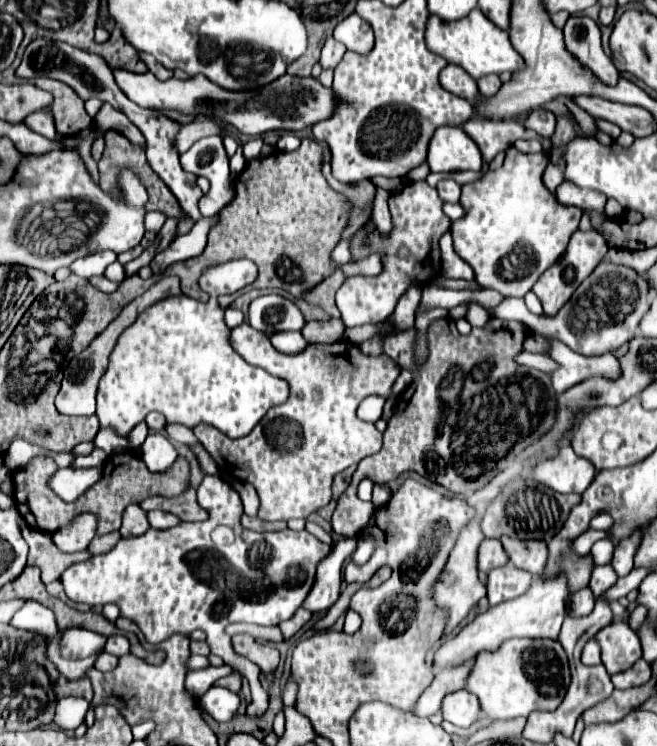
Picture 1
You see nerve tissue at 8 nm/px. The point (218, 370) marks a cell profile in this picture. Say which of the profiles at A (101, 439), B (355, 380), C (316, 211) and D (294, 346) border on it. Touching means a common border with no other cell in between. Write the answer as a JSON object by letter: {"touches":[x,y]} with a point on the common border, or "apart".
{"A":{"touches":[114,431]},"B":{"touches":[268,411]},"C":{"touches":[195,298]},"D":"apart"}

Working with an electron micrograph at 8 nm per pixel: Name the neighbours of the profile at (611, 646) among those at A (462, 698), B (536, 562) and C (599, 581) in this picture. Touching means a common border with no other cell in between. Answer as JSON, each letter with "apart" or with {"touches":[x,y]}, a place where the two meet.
{"A":"apart","B":"apart","C":"apart"}

